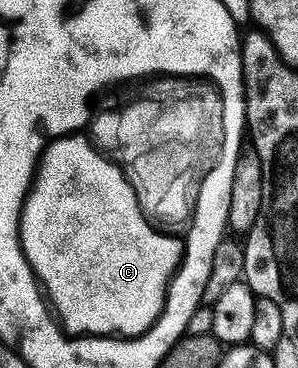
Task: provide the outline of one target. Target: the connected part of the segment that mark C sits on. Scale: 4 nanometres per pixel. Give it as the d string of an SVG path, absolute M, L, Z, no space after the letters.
M74 133L62 135L59 139L51 139L41 152L41 162L37 164L37 173L33 177L33 185L25 196L25 204L21 210L21 248L29 267L43 288L60 326L73 337L136 337L142 335L159 317L165 304L165 290L169 288L177 267L181 263L183 243L176 234L166 233L153 226L145 214L139 209L139 201L135 197L132 185L122 173L121 168L107 155L102 155L84 134Z

